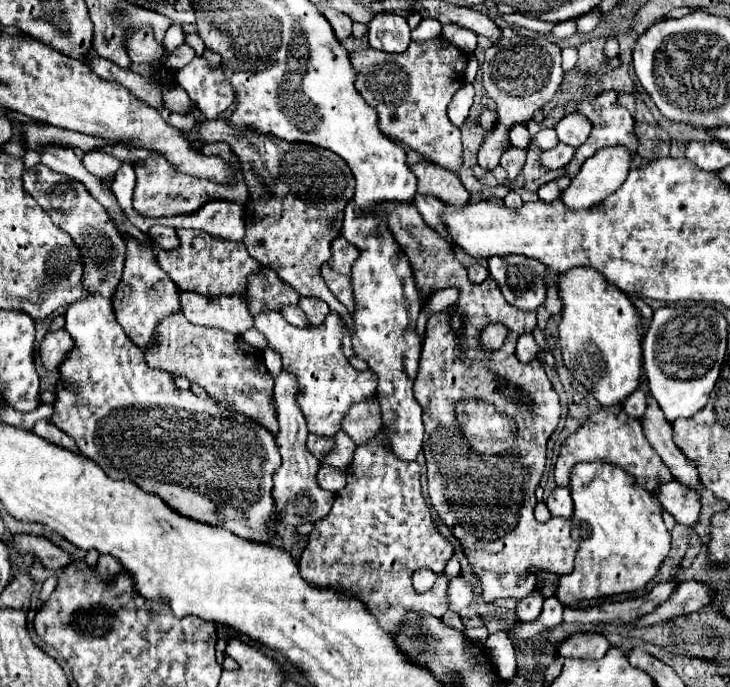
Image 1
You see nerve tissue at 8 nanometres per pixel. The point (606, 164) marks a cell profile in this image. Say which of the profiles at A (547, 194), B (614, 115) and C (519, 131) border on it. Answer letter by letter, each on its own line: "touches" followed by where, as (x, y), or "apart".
A: touches (565, 189)
B: touches (602, 148)
C: apart

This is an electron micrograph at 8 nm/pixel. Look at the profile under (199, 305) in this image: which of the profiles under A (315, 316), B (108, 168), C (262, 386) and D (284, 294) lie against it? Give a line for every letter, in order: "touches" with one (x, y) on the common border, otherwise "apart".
A: apart
B: apart
C: touches (207, 326)
D: touches (249, 309)

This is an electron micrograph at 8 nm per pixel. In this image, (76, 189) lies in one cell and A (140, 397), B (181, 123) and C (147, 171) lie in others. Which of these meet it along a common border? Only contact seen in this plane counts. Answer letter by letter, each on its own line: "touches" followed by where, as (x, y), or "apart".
A: touches (99, 294)
B: apart
C: apart

